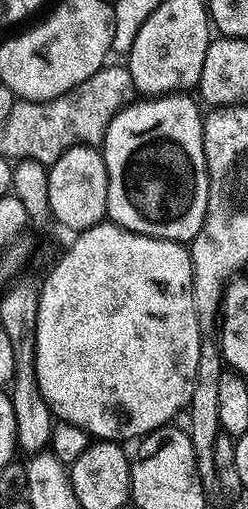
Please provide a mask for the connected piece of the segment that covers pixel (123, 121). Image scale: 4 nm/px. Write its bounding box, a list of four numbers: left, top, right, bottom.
[103,92,209,244]

